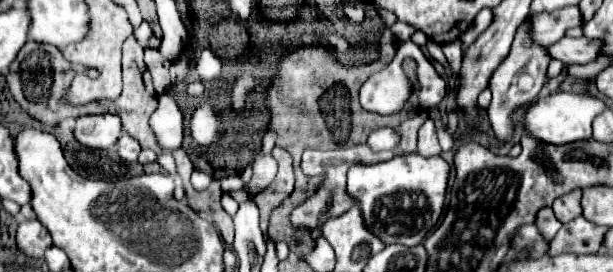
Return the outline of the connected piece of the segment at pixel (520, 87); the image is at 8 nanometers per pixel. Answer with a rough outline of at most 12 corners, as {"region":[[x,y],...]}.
{"region":[[528,25],[490,77],[488,117],[512,137],[512,111],[534,101],[550,57]]}

